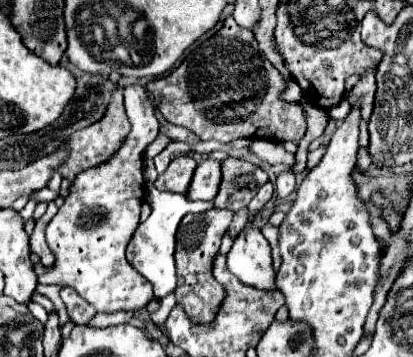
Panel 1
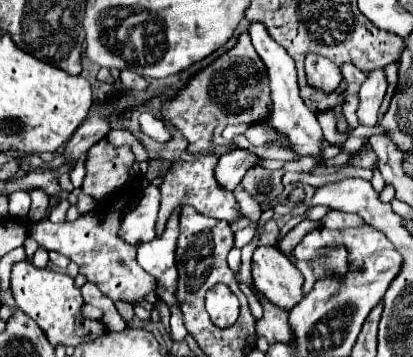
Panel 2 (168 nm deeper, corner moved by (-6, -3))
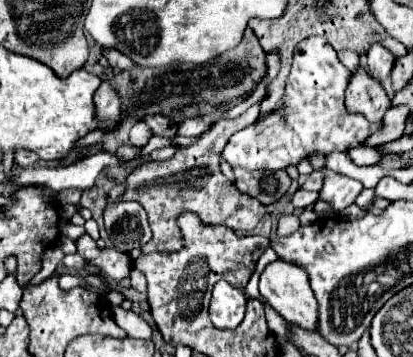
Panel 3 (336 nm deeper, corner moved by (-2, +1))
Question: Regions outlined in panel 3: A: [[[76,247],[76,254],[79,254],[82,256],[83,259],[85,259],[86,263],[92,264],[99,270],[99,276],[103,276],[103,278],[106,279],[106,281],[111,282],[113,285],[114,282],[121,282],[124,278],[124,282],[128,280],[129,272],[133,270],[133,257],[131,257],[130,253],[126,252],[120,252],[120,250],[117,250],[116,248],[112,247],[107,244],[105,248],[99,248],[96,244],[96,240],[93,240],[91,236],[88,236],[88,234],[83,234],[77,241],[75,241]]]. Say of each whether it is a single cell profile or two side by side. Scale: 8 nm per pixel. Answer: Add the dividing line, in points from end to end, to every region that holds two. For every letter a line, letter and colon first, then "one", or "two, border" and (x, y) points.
A: one

